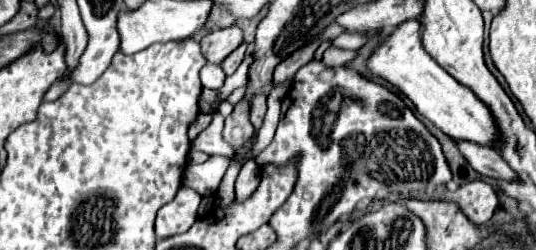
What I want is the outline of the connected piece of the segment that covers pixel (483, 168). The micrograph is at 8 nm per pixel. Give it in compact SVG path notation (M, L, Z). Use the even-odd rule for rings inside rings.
M457 145L469 165L485 177L517 181L517 173L503 161L503 157L493 149L479 149L479 145Z

